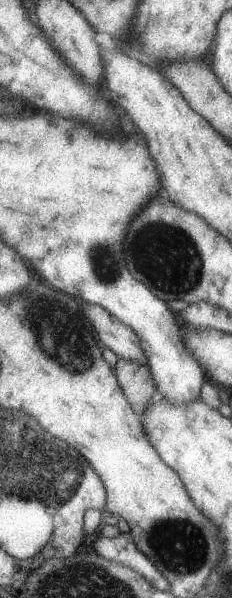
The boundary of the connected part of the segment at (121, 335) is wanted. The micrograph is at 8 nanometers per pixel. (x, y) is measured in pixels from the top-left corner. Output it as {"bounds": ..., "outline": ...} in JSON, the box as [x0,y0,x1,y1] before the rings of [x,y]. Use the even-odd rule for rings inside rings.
{"bounds":[84,303,147,365],"outline":[[[84,303],[84,313],[94,325],[102,348],[112,350],[118,358],[147,365],[147,355],[140,345],[140,338],[129,325],[98,304]]]}

